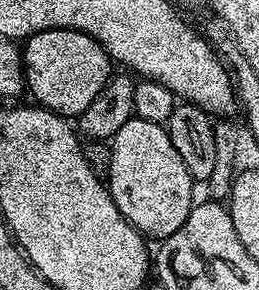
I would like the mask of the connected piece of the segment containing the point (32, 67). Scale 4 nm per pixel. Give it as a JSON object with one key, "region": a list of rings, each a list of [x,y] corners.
{"region":[[[72,29],[36,33],[25,40],[21,52],[24,83],[34,94],[33,102],[63,117],[82,115],[100,97],[112,74],[110,54],[92,37]]]}

